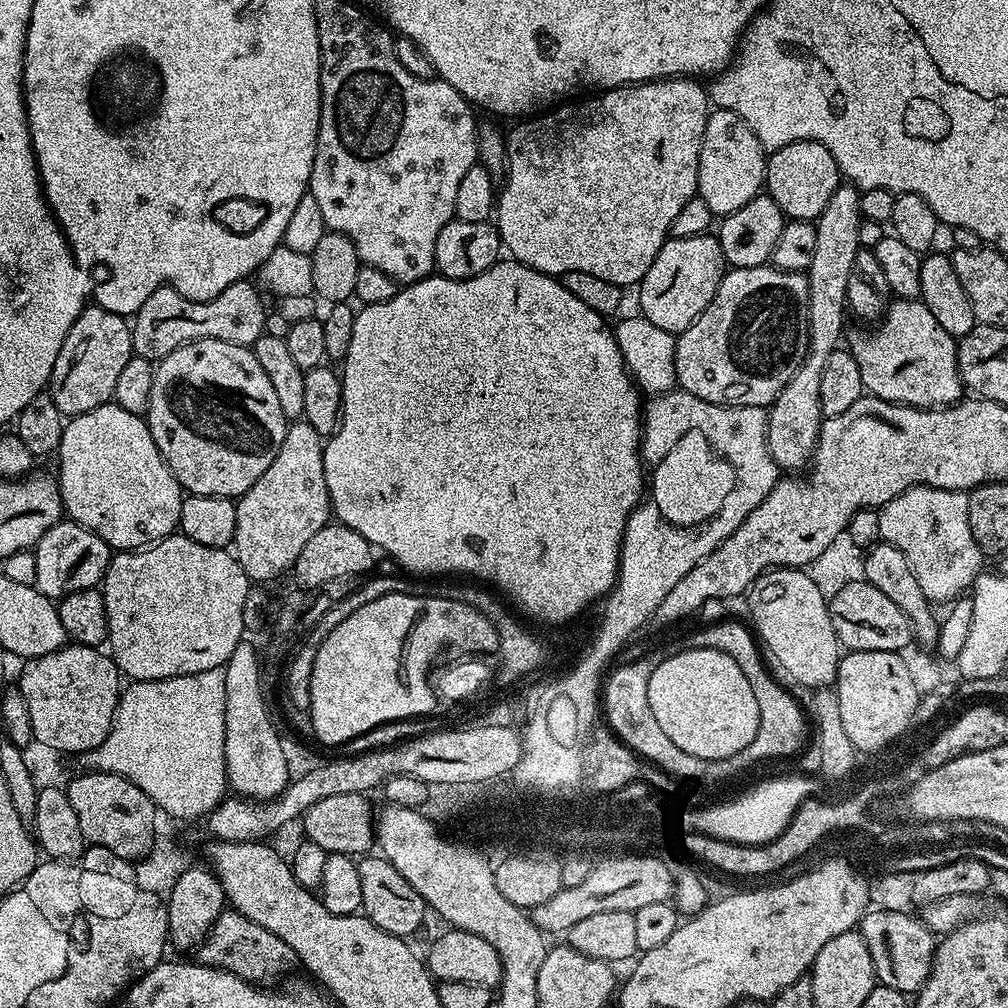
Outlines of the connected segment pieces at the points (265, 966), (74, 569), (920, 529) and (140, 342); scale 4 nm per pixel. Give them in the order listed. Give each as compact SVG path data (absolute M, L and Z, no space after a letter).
M226 908L216 919L215 926L209 932L204 944L208 950L207 960L213 967L220 967L226 972L233 972L257 986L268 986L272 976L284 972L288 963L293 963L294 953L286 942L282 942L270 930L258 926L258 922L250 922L246 914L232 908Z
M64 518L50 530L46 530L46 534L42 534L42 538L36 543L34 555L36 558L34 587L42 595L59 602L69 592L97 587L104 579L114 552L106 541L98 538L98 534L86 530L81 524L75 524L73 520Z
M917 486L896 496L889 504L883 505L879 509L879 514L880 540L898 546L898 550L906 554L906 562L910 562L910 570L914 570L914 578L918 578L918 586L922 586L922 594L926 594L928 600L952 602L971 589L982 571L980 563L985 563L986 557L981 552L978 542L974 542L974 534L970 530L968 492Z
M248 280L234 282L218 298L213 300L187 300L170 286L154 290L137 310L132 325L133 353L153 362L159 362L175 348L181 348L192 340L214 338L231 344L251 346L264 335L266 307L260 301L262 292Z

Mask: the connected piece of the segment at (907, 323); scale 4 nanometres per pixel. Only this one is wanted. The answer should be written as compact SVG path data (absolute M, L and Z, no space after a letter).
M893 299L889 303L888 311L875 327L876 332L869 336L860 332L857 336L849 335L849 340L846 340L852 357L858 362L858 370L862 370L862 382L867 395L877 396L879 400L889 400L892 404L909 404L912 408L943 408L956 403L965 395L966 389L956 361L957 337L938 326L934 314L930 314L923 300Z

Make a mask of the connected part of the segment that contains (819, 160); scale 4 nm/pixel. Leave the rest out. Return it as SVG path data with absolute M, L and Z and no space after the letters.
M803 140L802 142L790 142L790 146L782 146L776 152L771 153L766 160L766 192L778 202L778 206L783 210L788 220L816 221L826 210L826 202L830 202L830 194L839 188L842 183L840 167L834 162L834 154L826 150L824 144L819 144L813 140Z

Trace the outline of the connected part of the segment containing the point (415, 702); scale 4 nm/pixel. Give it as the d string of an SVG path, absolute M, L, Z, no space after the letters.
M409 590L406 594L386 594L382 598L374 598L374 602L366 602L366 606L350 614L342 626L334 626L334 630L330 630L314 658L310 710L315 739L324 744L343 746L356 736L389 721L431 717L436 712L438 696L430 683L430 673L437 663L436 655L447 644L461 644L472 654L478 653L476 651L495 653L500 646L498 634L483 612L462 600L447 600L445 596L415 596Z

